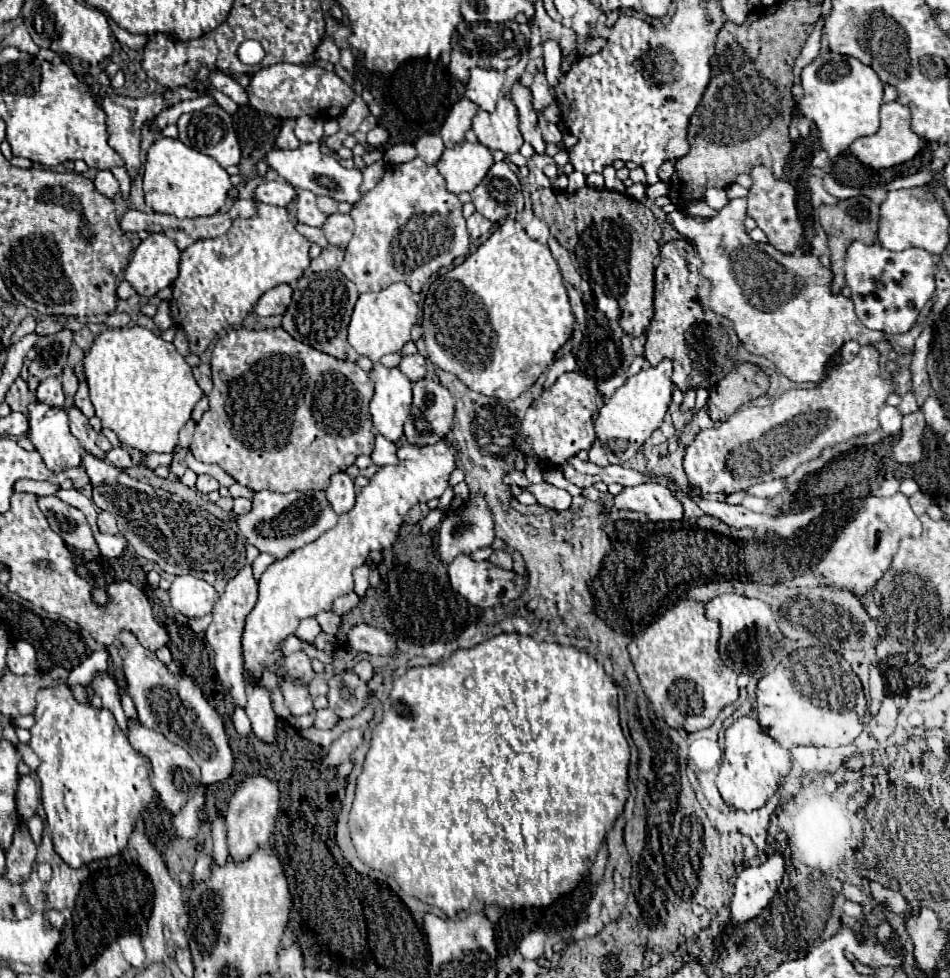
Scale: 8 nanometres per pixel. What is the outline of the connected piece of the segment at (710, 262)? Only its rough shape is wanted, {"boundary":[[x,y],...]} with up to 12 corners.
{"boundary":[[746,198],[666,222],[696,244],[708,308],[748,352],[818,384],[876,344],[816,256],[744,230]]}

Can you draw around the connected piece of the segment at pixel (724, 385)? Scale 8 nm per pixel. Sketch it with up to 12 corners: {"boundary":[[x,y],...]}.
{"boundary":[[740,362],[710,388],[708,414],[728,420],[768,390],[760,366]]}

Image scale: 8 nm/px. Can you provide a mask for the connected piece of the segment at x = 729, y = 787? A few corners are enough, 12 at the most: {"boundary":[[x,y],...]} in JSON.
{"boundary":[[760,722],[726,730],[716,784],[738,810],[762,808],[790,772],[790,750]]}

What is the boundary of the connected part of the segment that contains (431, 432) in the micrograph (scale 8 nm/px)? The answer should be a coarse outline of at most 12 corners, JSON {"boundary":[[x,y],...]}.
{"boundary":[[414,382],[406,442],[428,446],[454,428],[454,398]]}

